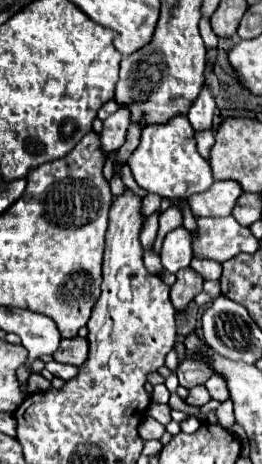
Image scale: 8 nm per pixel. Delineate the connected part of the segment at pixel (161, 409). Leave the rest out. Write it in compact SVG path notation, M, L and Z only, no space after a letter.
M152 402L152 406L148 408L148 416L152 416L152 418L156 418L160 424L168 424L172 418L170 418L170 406L168 404L154 404Z

